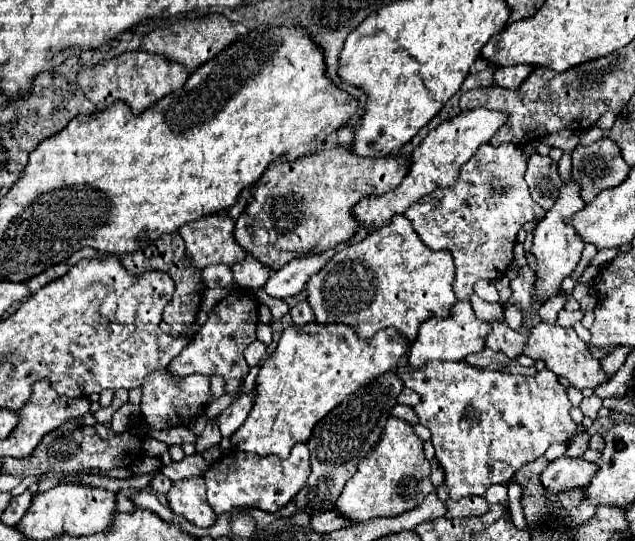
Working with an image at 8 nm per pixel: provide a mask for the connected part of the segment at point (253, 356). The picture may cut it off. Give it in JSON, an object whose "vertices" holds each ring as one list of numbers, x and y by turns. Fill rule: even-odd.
{"vertices":[[254,340,246,350,244,350,244,358,248,362,248,366,258,366,262,362,262,358,266,356,266,346,258,340]]}

